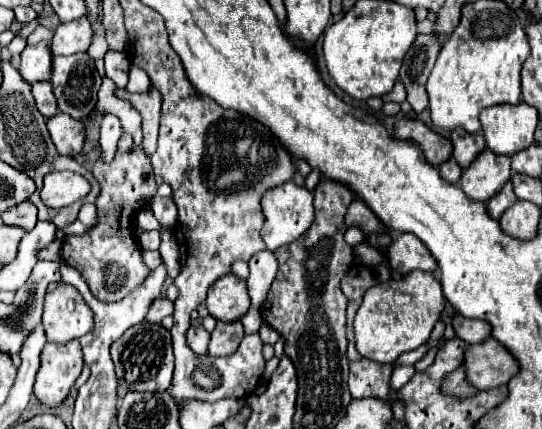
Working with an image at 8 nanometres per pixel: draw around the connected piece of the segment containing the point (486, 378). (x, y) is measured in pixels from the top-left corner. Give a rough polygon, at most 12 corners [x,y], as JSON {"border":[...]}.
{"border":[[494,338],[470,344],[462,366],[478,390],[508,384],[518,372]]}

